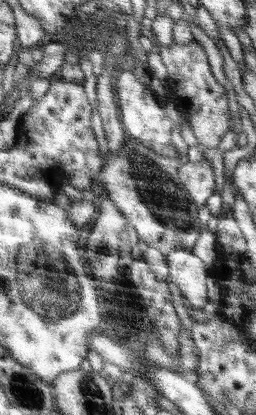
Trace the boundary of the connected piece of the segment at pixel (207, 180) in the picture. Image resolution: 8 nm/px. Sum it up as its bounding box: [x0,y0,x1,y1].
[177,156,215,207]

